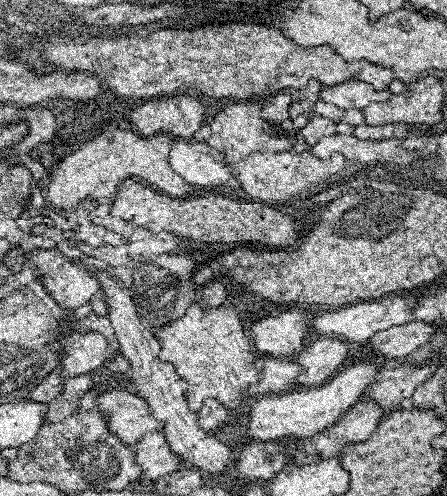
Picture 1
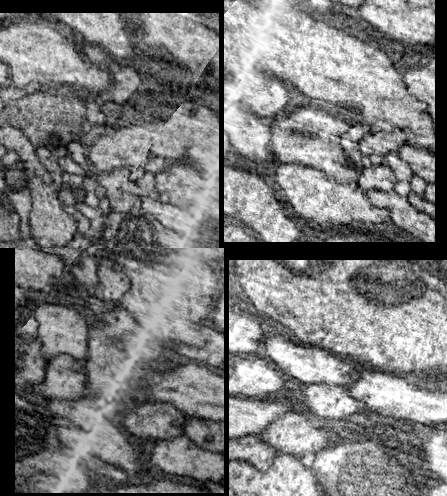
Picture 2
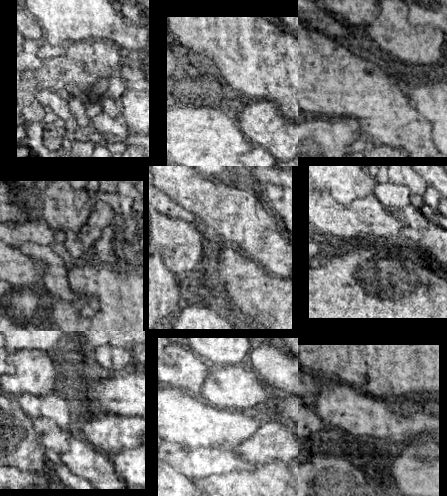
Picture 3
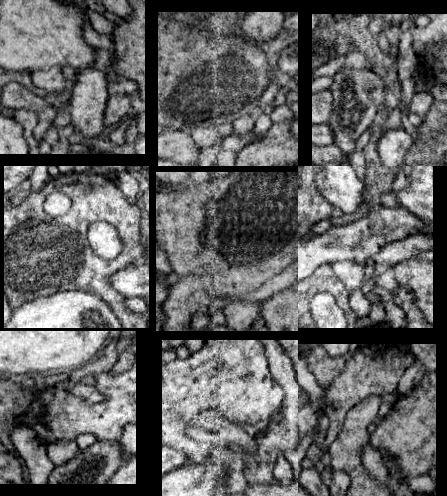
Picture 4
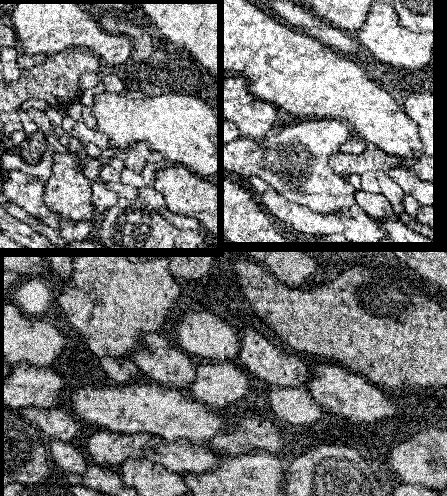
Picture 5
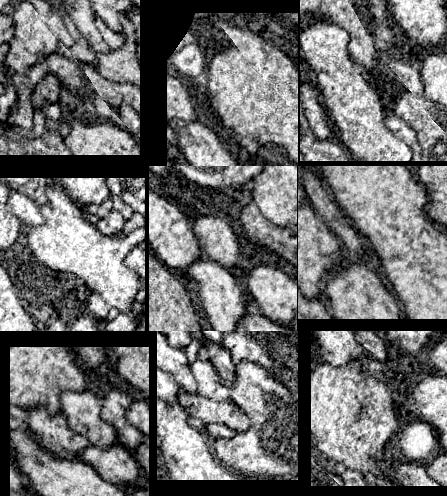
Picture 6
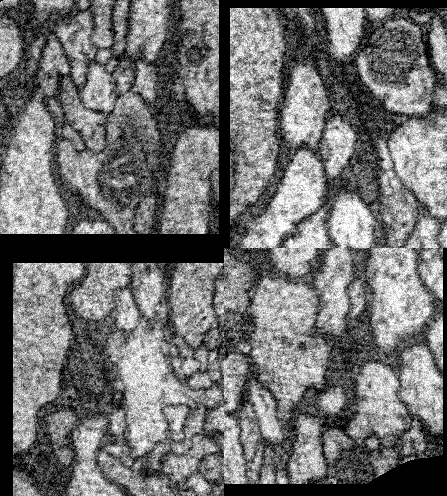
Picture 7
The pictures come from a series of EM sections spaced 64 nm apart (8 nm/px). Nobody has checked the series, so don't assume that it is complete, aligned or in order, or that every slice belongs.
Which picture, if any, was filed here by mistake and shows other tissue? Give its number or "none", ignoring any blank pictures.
4

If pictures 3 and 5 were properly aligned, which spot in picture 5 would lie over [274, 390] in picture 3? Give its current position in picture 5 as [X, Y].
[265, 387]

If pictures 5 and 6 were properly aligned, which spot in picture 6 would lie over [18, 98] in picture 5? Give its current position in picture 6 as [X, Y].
[40, 144]

